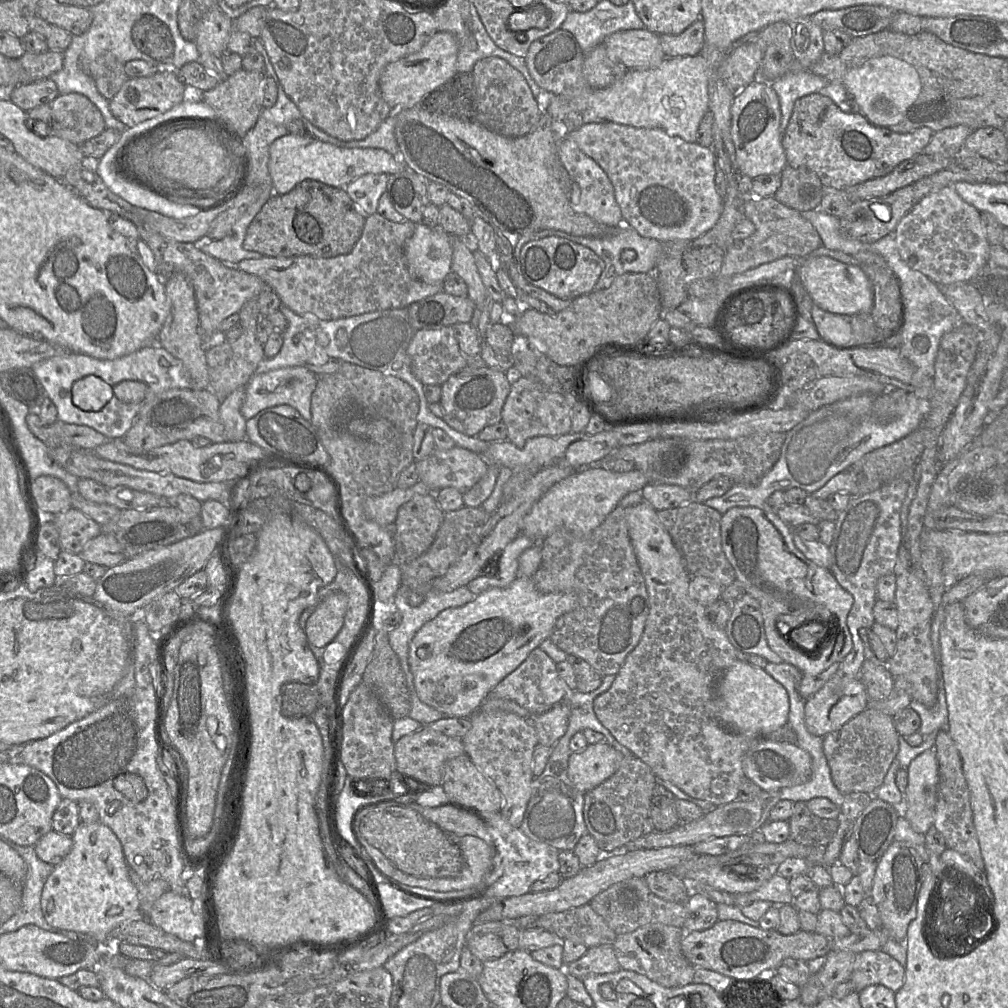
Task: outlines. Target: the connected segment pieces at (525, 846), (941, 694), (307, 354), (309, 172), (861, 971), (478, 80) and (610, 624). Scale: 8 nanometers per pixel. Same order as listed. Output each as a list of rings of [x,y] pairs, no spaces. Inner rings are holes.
[[[482,812],[489,832],[489,841],[494,847],[495,868],[502,869],[502,875],[488,889],[486,897],[505,899],[530,892],[531,885],[538,879],[559,872],[559,850],[528,838],[520,828],[511,826],[500,812]]]
[[[942,670],[937,671],[938,695],[936,704],[928,708],[918,701],[912,700],[909,707],[920,717],[920,727],[918,733],[928,736],[933,731],[945,729],[948,721],[948,710],[946,703],[945,690],[942,685]]]
[[[281,305],[279,310],[287,320],[282,347],[274,357],[265,358],[259,364],[255,374],[305,364],[319,366],[332,359],[328,355],[314,357],[311,354],[311,342],[308,342],[307,347],[307,338],[304,334],[304,331],[307,330],[308,320],[303,315],[295,313],[285,305]]]
[[[287,134],[276,139],[269,149],[269,174],[275,195],[289,193],[304,180],[315,180],[336,188],[346,186],[365,174],[396,174],[407,169],[380,148],[343,148],[318,140],[312,135]]]
[[[867,950],[857,954],[849,981],[855,992],[870,985],[883,985],[897,992],[904,984],[905,967],[882,950]]]
[[[498,57],[477,61],[472,70],[476,89],[476,121],[505,137],[523,137],[537,125],[542,107],[535,100],[523,75]]]
[[[620,505],[616,506],[597,528],[583,537],[576,536],[573,532],[565,527],[559,527],[552,534],[542,540],[540,544],[542,556],[541,564],[532,577],[536,589],[541,593],[574,593],[578,598],[576,607],[558,618],[550,635],[550,639],[558,648],[566,652],[568,655],[575,655],[585,660],[602,677],[617,674],[624,664],[628,654],[638,645],[639,641],[641,640],[649,614],[648,592],[629,536],[628,525],[625,517],[625,508]]]

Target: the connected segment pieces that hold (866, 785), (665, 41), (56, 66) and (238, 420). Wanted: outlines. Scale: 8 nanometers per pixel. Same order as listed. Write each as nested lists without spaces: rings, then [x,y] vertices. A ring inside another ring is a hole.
[[[871,706],[823,737],[823,752],[832,781],[844,796],[854,792],[875,794],[896,758],[898,749],[899,734],[892,717]]]
[[[700,18],[681,34],[659,37],[661,47],[668,58],[699,55],[706,45],[705,26]]]
[[[26,51],[19,59],[19,63],[27,75],[27,82],[34,82],[49,78],[62,69],[63,51],[50,51],[33,54]]]
[[[242,387],[220,402],[219,417],[225,429],[227,442],[240,442],[246,439],[246,419],[240,411],[244,398],[245,387]]]

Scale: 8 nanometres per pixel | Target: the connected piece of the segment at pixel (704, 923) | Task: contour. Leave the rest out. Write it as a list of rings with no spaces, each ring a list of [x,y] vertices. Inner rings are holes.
[[[692,891],[686,901],[685,933],[706,930],[717,921],[717,904],[699,892]]]

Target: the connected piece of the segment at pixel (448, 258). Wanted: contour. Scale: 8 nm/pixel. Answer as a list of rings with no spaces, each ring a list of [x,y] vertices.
[[[417,223],[413,235],[405,242],[404,255],[410,274],[427,284],[442,284],[451,271],[452,264],[451,235],[440,228],[429,228]]]

